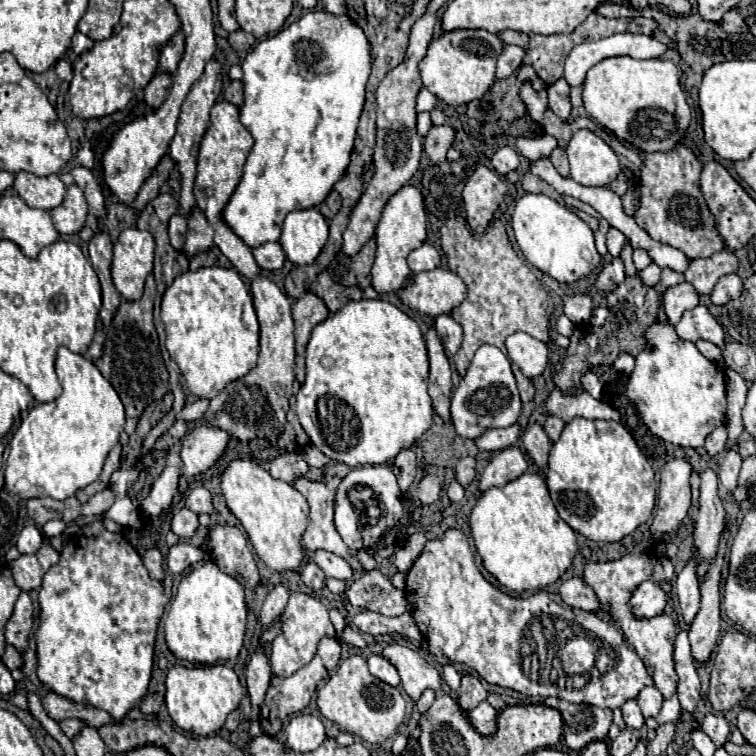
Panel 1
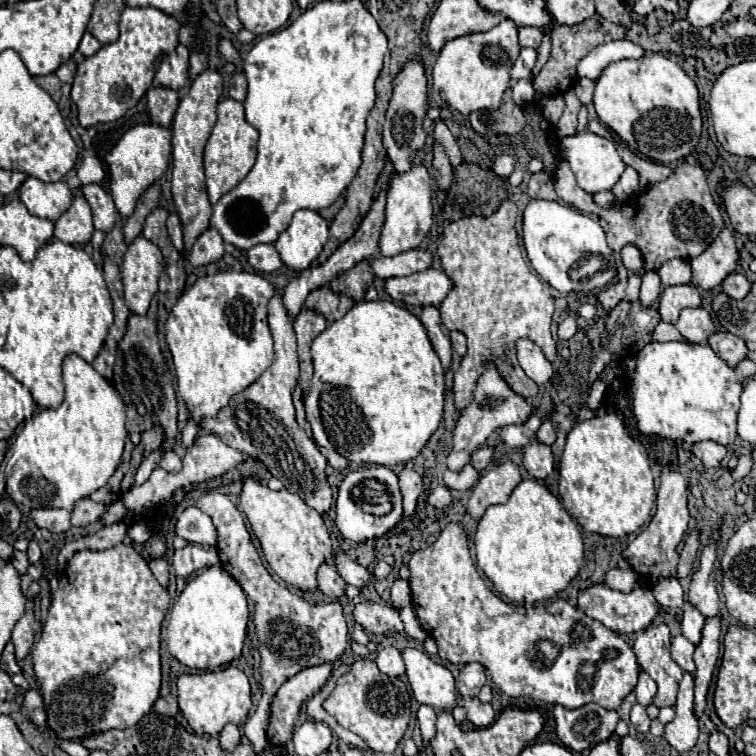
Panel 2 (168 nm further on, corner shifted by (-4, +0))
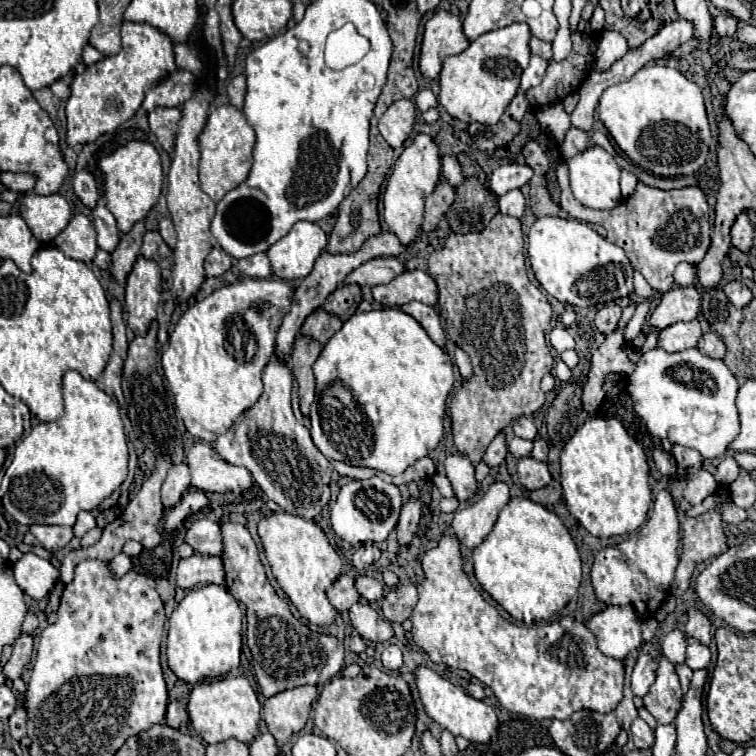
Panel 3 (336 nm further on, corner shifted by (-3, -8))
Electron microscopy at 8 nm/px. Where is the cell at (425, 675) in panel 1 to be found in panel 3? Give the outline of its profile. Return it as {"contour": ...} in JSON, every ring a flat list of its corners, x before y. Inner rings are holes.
{"contour":[[421,666,421,668,417,668,417,690,421,694,421,702,423,702,425,710,427,710,427,714,439,726,447,728,451,734,463,736,471,744,489,744,491,738,497,736,499,720,497,720,495,710,489,704,469,696,463,688,455,686,449,678,433,672,431,668]]}

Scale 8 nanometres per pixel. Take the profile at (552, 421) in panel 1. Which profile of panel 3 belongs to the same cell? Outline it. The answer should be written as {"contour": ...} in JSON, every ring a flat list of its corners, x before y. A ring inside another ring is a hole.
{"contour":[[535,438,533,444,535,444,535,446,533,446,531,456,533,456,535,460,539,460,539,462,547,462,547,442,545,442,543,438]]}

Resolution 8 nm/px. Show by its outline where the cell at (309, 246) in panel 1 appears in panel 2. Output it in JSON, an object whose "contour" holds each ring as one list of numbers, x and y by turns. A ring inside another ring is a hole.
{"contour":[[298,210,294,214,290,226,278,236,274,246,276,246,282,262,288,268,292,268,292,270,306,270,306,268,310,268,316,262,316,258,322,252,326,240,328,240,328,222,314,210]]}

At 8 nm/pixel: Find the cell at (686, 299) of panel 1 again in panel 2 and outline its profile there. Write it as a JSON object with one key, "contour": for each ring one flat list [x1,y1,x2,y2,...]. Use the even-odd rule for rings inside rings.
{"contour":[[692,284,682,286,668,286,664,288,658,304,658,312,664,322,674,324,682,312,682,308,696,308,700,306,700,292]]}

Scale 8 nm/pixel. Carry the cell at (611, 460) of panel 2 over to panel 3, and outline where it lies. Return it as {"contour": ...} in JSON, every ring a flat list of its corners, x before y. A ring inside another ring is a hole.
{"contour":[[589,418,575,436,565,444,561,452,561,484,563,484,563,500,571,512,571,516,585,526,593,536,611,538,627,532,635,532,647,518,651,488,649,488,649,466,643,447,629,436,629,432,617,418]]}

